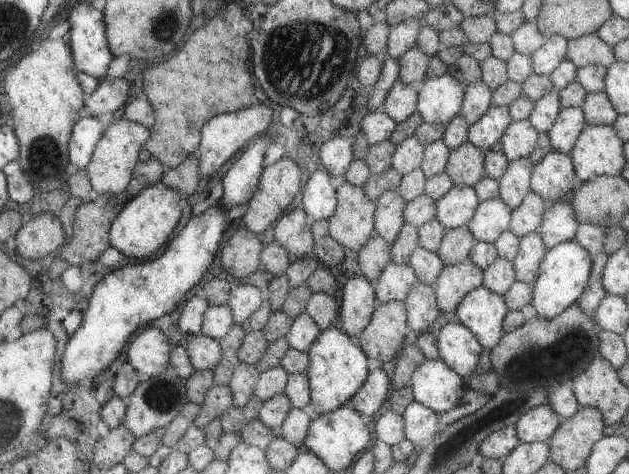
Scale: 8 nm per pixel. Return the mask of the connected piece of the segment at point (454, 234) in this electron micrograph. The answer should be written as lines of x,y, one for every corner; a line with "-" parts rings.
466,225
445,230
436,249
436,256
443,262
443,266
464,262
466,258
469,258
474,241

